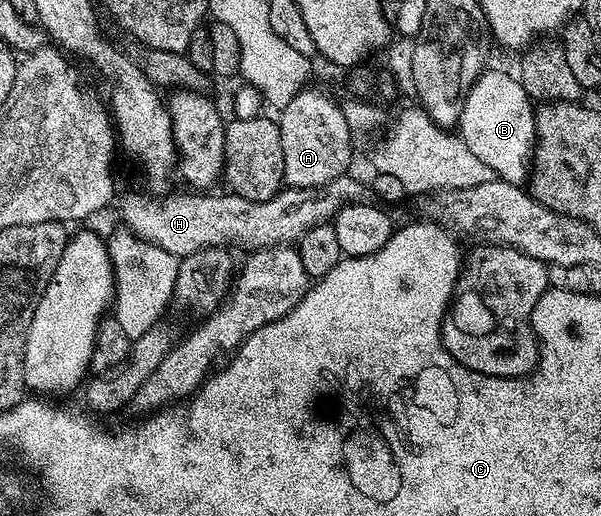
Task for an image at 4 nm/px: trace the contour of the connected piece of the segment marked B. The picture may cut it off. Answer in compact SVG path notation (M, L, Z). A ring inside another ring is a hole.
M490 67L472 84L456 127L469 150L487 164L499 180L523 186L529 178L531 156L535 150L535 110L517 76Z

